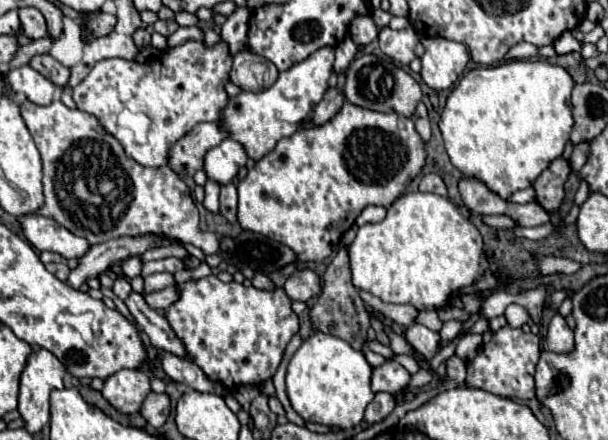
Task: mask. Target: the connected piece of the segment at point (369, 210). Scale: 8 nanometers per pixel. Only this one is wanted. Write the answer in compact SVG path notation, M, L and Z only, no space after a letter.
M370 205L370 207L366 207L366 209L360 213L360 217L356 219L356 225L362 227L362 225L366 225L366 223L378 223L378 221L382 221L384 217L386 217L386 209L384 209L384 207L374 207L374 205Z

